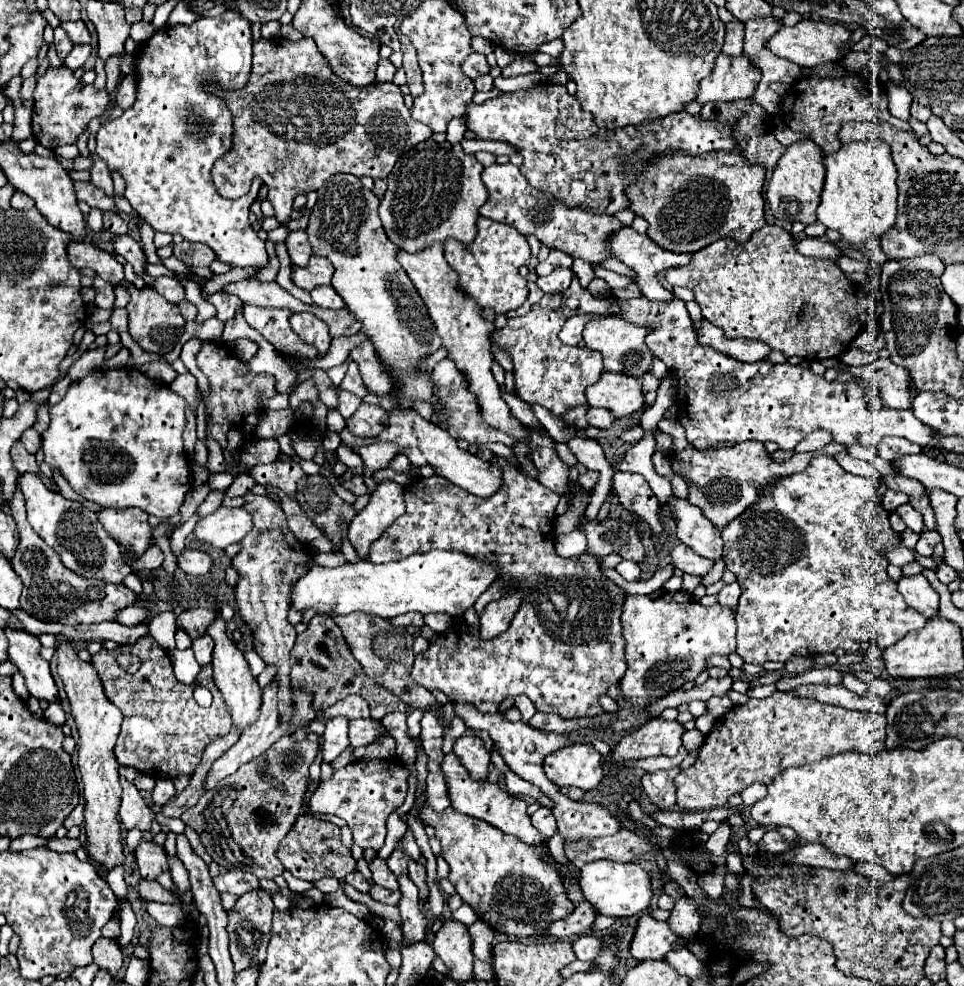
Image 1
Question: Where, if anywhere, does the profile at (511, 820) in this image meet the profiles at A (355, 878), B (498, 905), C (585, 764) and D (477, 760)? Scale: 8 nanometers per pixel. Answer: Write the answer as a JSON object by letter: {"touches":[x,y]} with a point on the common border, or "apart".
{"A":"apart","B":{"touches":[494,826]},"C":"apart","D":{"touches":[466,769]}}

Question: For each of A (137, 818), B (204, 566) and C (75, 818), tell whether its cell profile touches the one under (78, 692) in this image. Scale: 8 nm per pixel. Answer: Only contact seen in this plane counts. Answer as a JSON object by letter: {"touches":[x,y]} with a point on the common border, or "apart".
{"A":{"touches":[119,802]},"B":"apart","C":{"touches":[83,815]}}

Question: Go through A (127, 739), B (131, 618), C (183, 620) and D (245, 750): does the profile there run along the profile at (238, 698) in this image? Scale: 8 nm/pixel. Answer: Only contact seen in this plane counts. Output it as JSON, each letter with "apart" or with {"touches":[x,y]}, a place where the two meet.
{"A":{"touches":[221,695]},"B":"apart","C":{"touches":[212,623]},"D":{"touches":[258,713]}}

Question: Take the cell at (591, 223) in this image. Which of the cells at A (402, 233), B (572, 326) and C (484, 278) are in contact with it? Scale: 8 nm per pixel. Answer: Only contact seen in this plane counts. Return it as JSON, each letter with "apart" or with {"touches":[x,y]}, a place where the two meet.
{"A":{"touches":[486,190]},"B":"apart","C":{"touches":[504,222]}}

